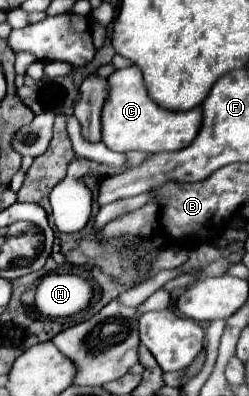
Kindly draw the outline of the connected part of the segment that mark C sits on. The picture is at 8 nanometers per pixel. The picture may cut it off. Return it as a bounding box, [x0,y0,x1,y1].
[101,67,201,153]

